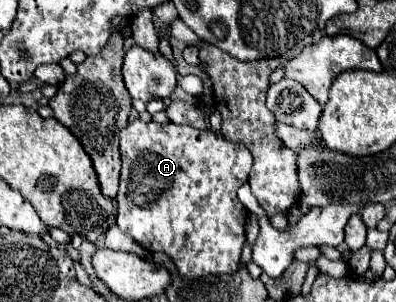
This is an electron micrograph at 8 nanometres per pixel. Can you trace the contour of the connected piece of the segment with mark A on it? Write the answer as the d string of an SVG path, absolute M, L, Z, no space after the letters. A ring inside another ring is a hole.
M131 121L121 131L121 187L117 195L117 225L147 251L167 253L179 273L187 279L205 275L235 273L241 267L241 249L245 245L247 209L239 203L237 191L249 181L253 157L243 143L225 139L213 129L195 129L191 125L159 125L155 121Z

